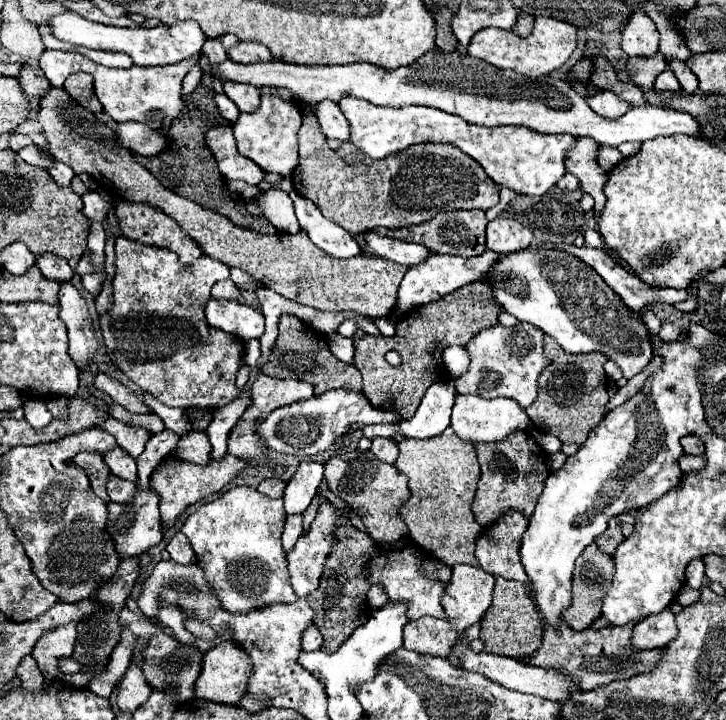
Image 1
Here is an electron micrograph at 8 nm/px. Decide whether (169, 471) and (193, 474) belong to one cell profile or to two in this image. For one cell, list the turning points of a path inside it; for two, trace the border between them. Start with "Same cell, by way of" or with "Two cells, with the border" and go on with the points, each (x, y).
Same cell, by way of (181, 472)

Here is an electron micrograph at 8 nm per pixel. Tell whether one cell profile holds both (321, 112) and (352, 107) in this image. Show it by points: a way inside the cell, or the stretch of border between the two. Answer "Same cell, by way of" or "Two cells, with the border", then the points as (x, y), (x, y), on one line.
Two cells, with the border (339, 103), (340, 108), (344, 113), (344, 116), (348, 119), (348, 122), (350, 123), (350, 143)

